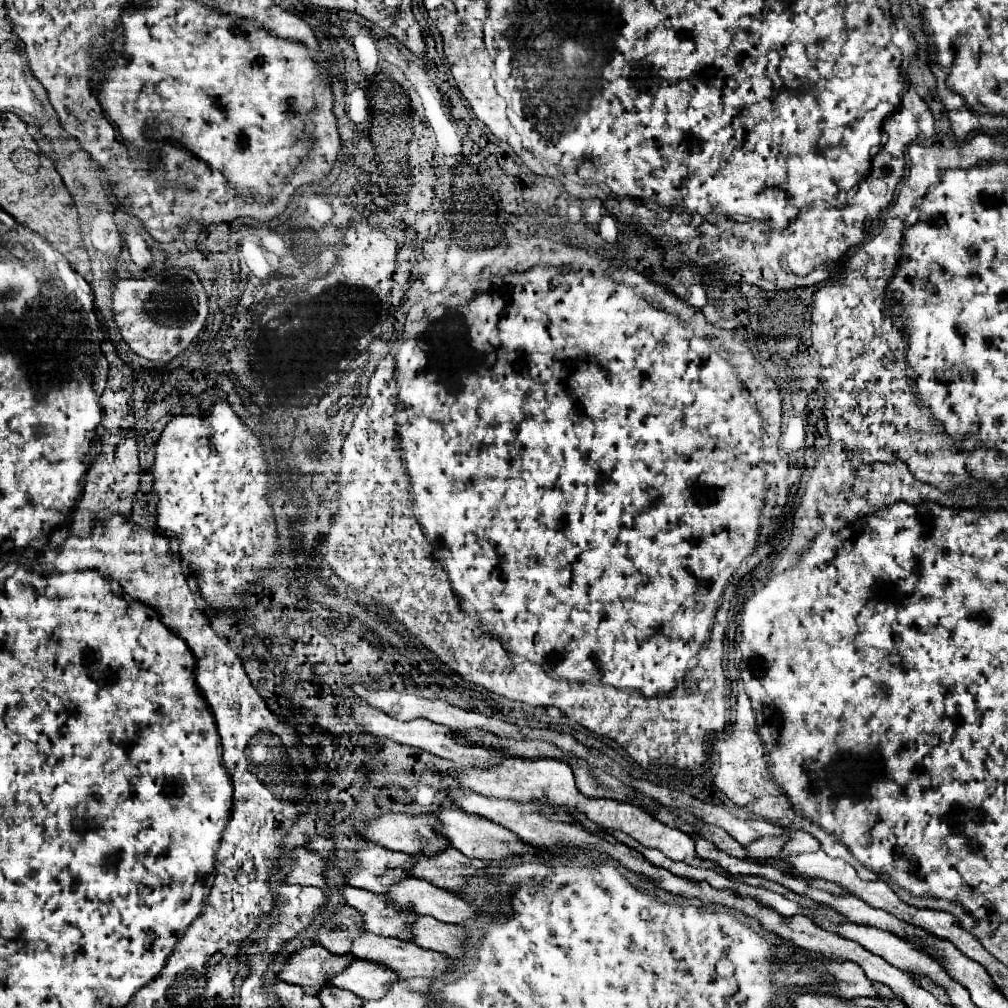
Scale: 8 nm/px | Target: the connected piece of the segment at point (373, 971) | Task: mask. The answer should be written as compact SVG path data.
M355 961L343 973L335 975L331 985L349 989L361 999L381 999L389 991L391 983L397 981L397 973L381 963Z

